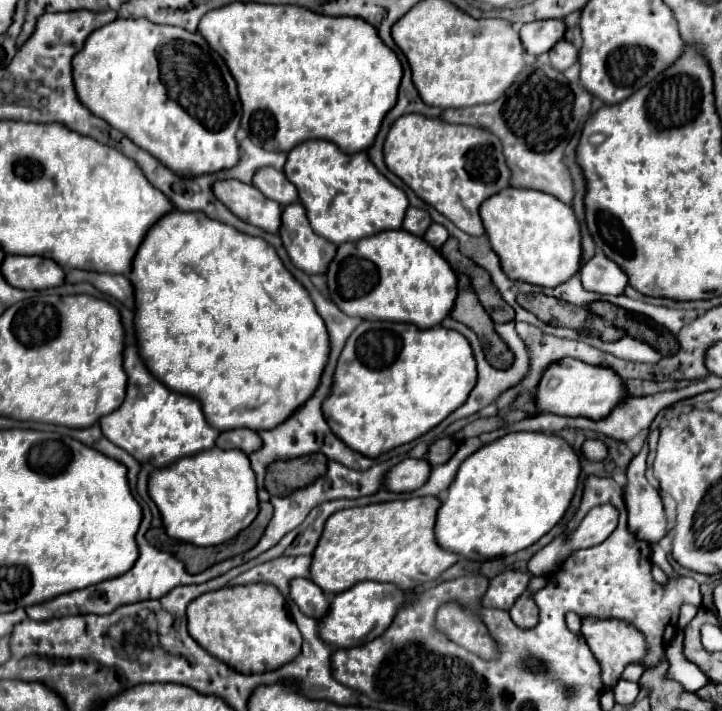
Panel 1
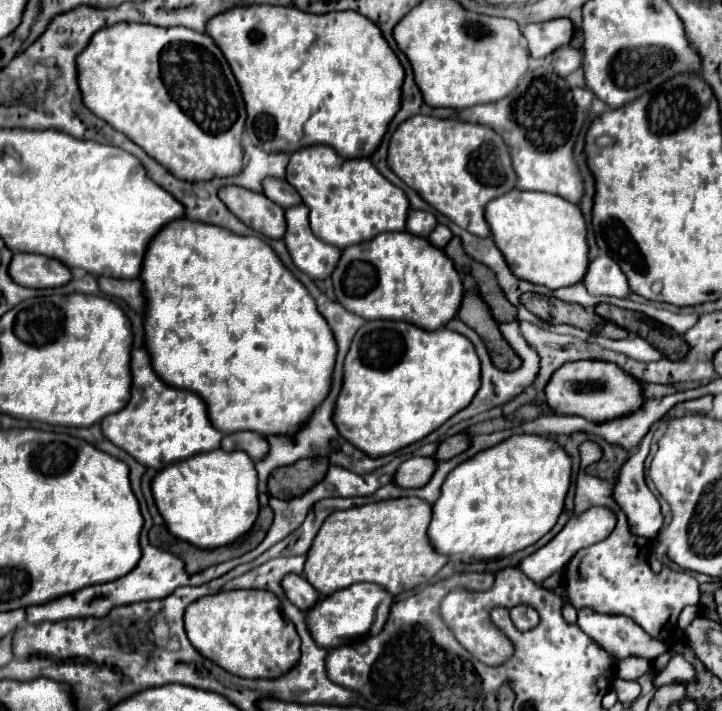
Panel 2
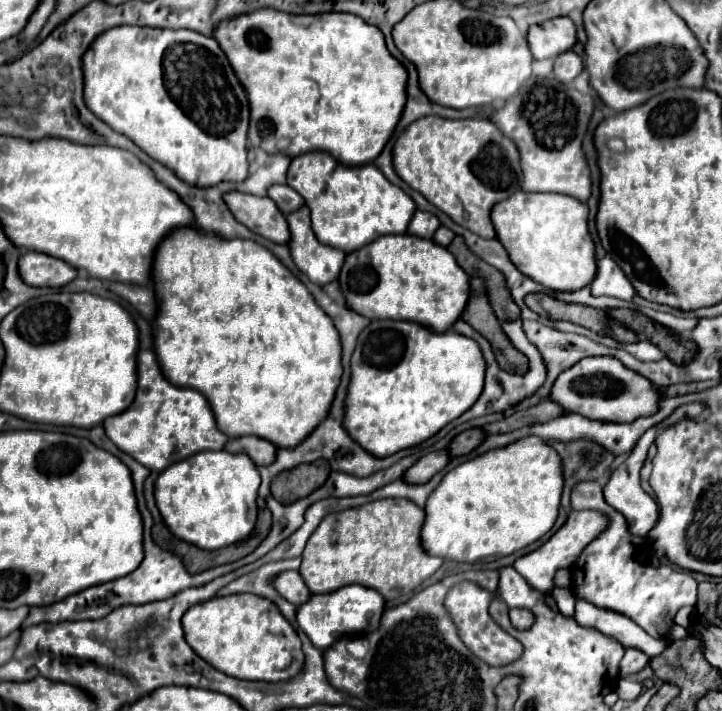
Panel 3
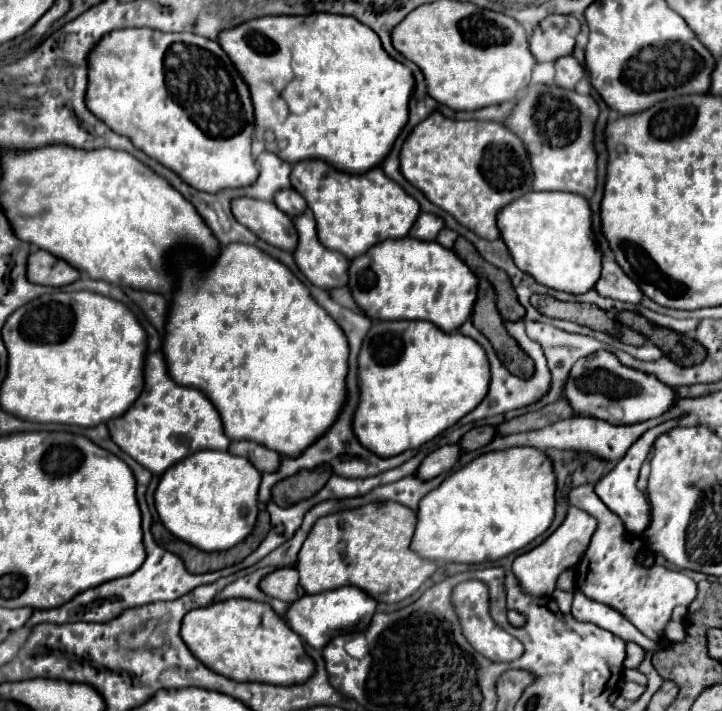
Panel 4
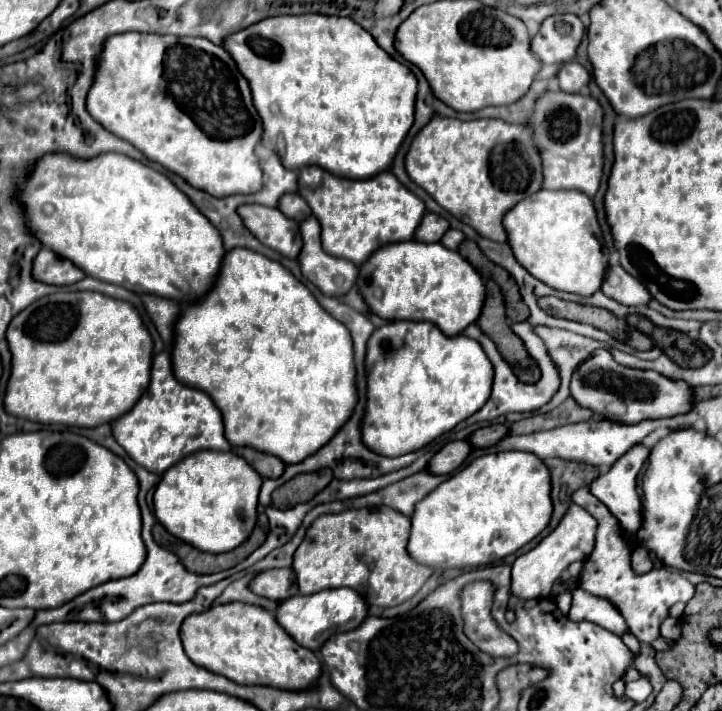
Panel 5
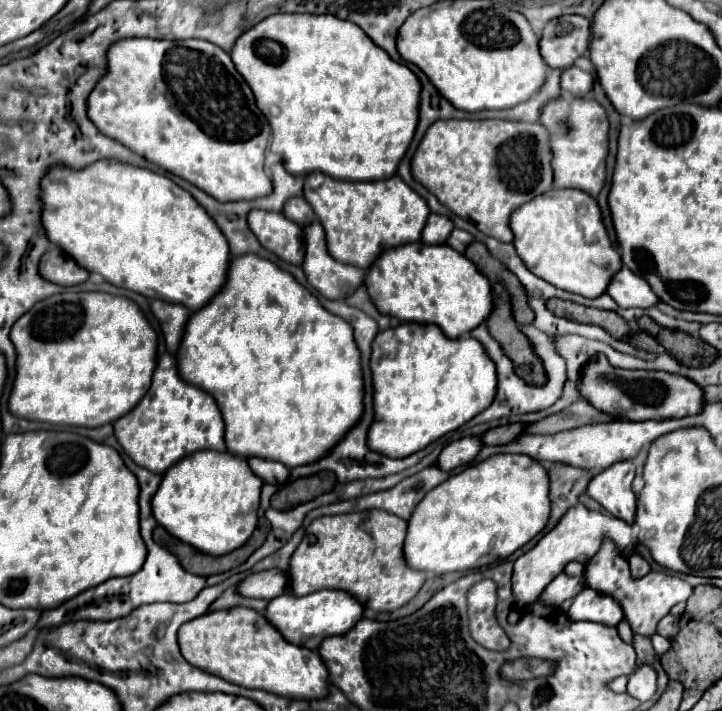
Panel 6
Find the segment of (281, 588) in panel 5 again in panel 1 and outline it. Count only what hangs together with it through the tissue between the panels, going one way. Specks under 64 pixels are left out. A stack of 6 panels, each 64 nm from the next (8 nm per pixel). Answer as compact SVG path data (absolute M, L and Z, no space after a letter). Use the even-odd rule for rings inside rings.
M296 578L290 582L290 598L300 606L306 616L314 620L322 620L330 610L326 594L312 580L306 578Z

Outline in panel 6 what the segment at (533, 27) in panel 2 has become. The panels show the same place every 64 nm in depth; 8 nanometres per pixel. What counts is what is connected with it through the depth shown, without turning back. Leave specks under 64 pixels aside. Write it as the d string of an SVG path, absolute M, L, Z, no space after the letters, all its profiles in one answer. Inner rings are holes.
M584 16L550 20L540 36L540 54L552 68L568 68L584 54L590 40L590 22Z

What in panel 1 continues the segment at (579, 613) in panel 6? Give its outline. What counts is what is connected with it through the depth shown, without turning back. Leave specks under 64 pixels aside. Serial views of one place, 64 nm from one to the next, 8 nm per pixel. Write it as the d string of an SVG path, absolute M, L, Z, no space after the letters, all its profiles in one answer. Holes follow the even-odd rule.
M584 618L582 620L582 634L586 636L586 642L592 648L592 654L596 656L596 660L600 664L600 670L602 670L600 672L600 680L602 680L606 690L610 690L620 680L620 674L624 672L624 666L628 666L632 662L640 662L644 658L644 654L646 654L644 638L628 622Z

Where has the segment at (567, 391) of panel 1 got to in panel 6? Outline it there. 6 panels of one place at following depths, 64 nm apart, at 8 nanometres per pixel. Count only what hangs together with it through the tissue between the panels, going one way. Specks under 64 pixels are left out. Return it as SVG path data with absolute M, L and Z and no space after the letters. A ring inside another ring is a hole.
M600 354L600 358L594 358L592 362L588 362L588 366L584 366L584 374L580 374L578 386L580 386L580 396L588 404L592 404L596 410L610 414L612 418L624 418L624 420L632 420L632 422L684 418L684 416L698 414L704 406L702 388L696 386L694 382L690 382L688 378L678 376L678 374L668 374L668 372L654 372L654 370L620 370L620 368L612 366L604 358L604 354Z

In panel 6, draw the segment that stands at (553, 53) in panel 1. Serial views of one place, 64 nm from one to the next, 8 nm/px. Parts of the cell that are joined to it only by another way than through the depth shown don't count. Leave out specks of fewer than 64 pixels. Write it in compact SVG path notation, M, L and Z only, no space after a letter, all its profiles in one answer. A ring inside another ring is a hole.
M568 66L562 70L562 76L560 76L560 88L562 92L566 94L572 94L572 96L588 96L592 92L592 84L594 84L594 78L592 74L580 70L578 66Z

